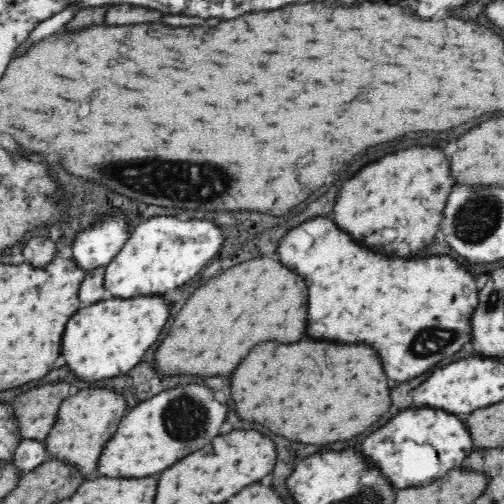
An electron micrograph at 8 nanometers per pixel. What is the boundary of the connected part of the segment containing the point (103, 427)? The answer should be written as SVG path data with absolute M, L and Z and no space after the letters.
M112 388L84 389L78 394L72 392L72 396L62 400L57 419L44 440L47 454L69 462L84 476L88 476L96 468L104 444L118 430L118 424L124 418L124 414L126 414L126 400Z

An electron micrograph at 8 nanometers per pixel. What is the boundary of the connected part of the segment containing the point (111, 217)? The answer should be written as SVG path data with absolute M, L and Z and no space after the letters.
M108 214L76 236L74 260L86 271L106 266L120 252L129 236L128 220L120 214Z

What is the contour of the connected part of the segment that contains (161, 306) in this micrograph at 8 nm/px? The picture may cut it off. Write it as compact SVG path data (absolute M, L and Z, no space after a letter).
M142 294L132 298L111 298L100 300L92 308L80 308L70 322L62 338L62 354L66 356L68 368L82 380L102 380L110 376L120 376L134 368L148 346L152 346L162 328L168 324L170 308L158 294Z

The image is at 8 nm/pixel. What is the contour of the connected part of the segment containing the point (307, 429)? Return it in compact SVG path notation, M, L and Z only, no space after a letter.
M300 340L304 344L262 342L232 374L232 398L242 420L268 426L274 434L304 444L328 444L348 440L374 424L390 408L390 390L378 354L368 344L330 344Z

